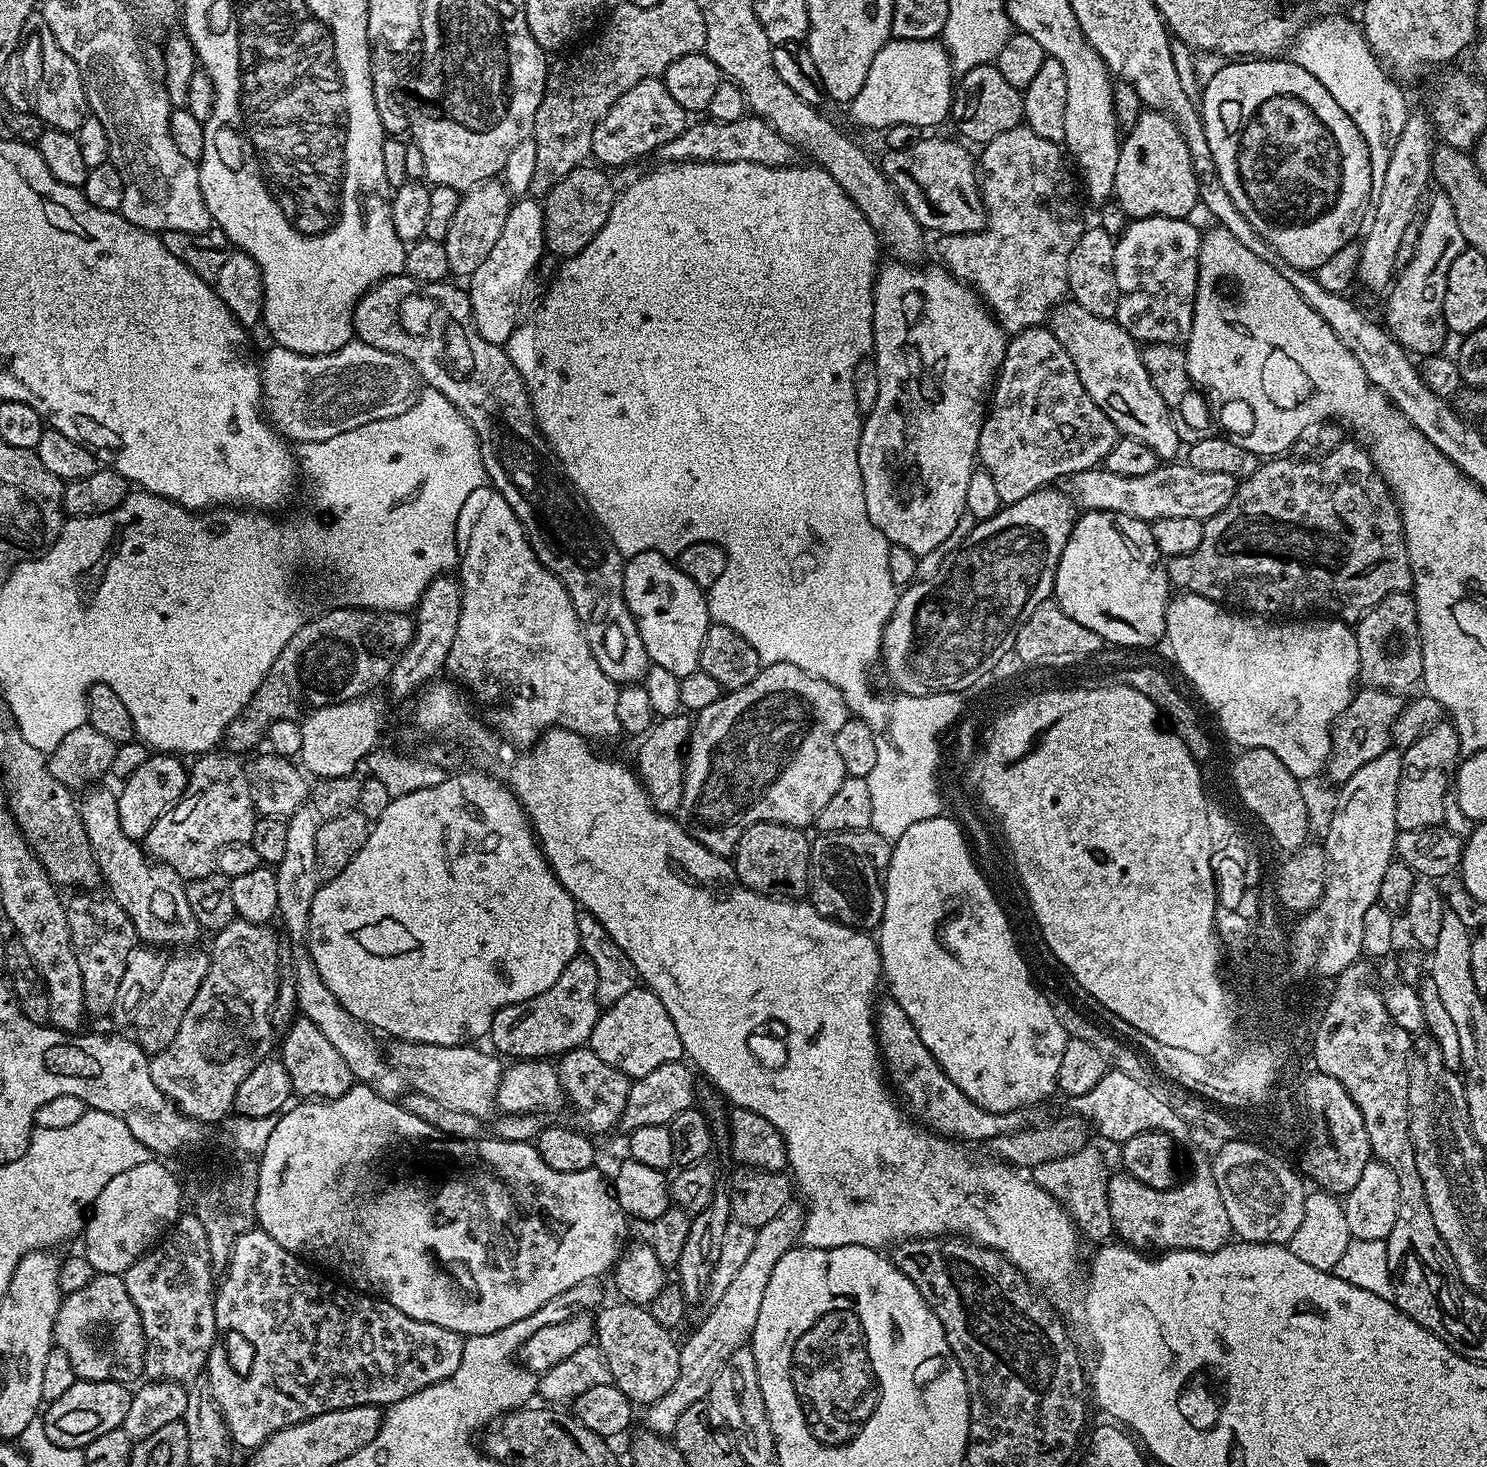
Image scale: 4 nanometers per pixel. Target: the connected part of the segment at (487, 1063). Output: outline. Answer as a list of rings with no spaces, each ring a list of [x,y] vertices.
[[[407,1042],[393,1043],[390,1060],[397,1069],[403,1071],[404,1079],[415,1091],[426,1094],[426,1098],[435,1098],[436,1101],[450,1106],[450,1110],[462,1110],[471,1116],[481,1118],[491,1117],[497,1111],[496,1089],[500,1087],[502,1079],[502,1064],[495,1060],[497,1057],[491,1051],[479,1052],[479,1047],[465,1046],[434,1046],[433,1044],[410,1044]]]

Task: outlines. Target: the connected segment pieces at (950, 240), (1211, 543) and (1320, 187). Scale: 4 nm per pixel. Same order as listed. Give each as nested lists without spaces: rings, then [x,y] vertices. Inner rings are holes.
[[[1021,126],[1006,130],[1006,134],[998,134],[998,138],[983,145],[981,152],[984,153],[978,156],[978,179],[988,223],[981,232],[944,236],[940,252],[948,271],[979,292],[980,299],[988,305],[1005,333],[1015,334],[1043,325],[1068,296],[1070,250],[1078,246],[1086,221],[1080,209],[1080,196],[1076,193],[1078,180],[1061,145]]]
[[[1360,442],[1340,444],[1338,450],[1330,450],[1328,456],[1317,460],[1265,459],[1252,474],[1237,483],[1236,493],[1231,502],[1221,512],[1204,521],[1204,533],[1202,542],[1198,542],[1198,550],[1194,550],[1190,554],[1171,557],[1167,561],[1166,567],[1168,582],[1173,589],[1179,590],[1181,593],[1189,592],[1195,596],[1201,596],[1232,610],[1243,610],[1248,614],[1276,614],[1272,612],[1304,614],[1307,613],[1304,611],[1309,608],[1312,611],[1309,613],[1327,614],[1329,617],[1345,622],[1359,622],[1375,604],[1382,602],[1382,598],[1395,592],[1408,592],[1412,586],[1412,571],[1406,550],[1400,507],[1396,505],[1396,500],[1392,497],[1392,491],[1389,490],[1388,483],[1385,482],[1382,473],[1374,466],[1368,448]]]
[[[1244,58],[1239,62],[1225,63],[1202,89],[1204,89],[1204,101],[1199,101],[1198,107],[1200,115],[1204,118],[1206,142],[1210,142],[1210,154],[1214,154],[1214,166],[1218,166],[1222,186],[1230,190],[1234,206],[1238,206],[1238,210],[1246,214],[1246,222],[1250,222],[1250,226],[1254,226],[1254,230],[1258,230],[1258,234],[1262,234],[1262,238],[1270,242],[1270,246],[1274,246],[1276,253],[1286,258],[1290,266],[1301,268],[1303,272],[1315,273],[1323,263],[1334,257],[1334,254],[1338,254],[1343,247],[1353,243],[1352,235],[1356,231],[1357,233],[1361,231],[1360,219],[1364,216],[1364,207],[1367,204],[1369,207],[1370,197],[1374,192],[1370,154],[1358,126],[1350,118],[1350,114],[1346,114],[1346,110],[1334,100],[1334,94],[1330,94],[1330,90],[1326,90],[1326,86],[1322,86],[1322,82],[1314,78],[1314,74],[1302,70],[1302,66],[1292,63],[1288,58]]]

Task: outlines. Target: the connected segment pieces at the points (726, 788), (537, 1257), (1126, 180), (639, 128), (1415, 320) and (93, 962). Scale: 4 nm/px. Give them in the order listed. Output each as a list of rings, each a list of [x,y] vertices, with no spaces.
[[[789,664],[763,665],[760,673],[754,678],[754,682],[721,695],[720,699],[714,701],[710,706],[706,706],[706,710],[702,710],[695,717],[692,736],[688,740],[684,757],[684,793],[680,803],[682,813],[684,812],[682,820],[688,833],[698,842],[702,842],[702,846],[714,850],[718,855],[731,857],[735,853],[744,831],[758,822],[789,824],[792,828],[803,829],[815,825],[816,816],[822,814],[822,806],[826,806],[826,802],[830,802],[830,797],[838,791],[838,786],[842,786],[846,775],[842,766],[842,757],[838,755],[836,735],[838,730],[842,730],[842,726],[848,719],[850,719],[848,701],[844,699],[844,696],[838,690],[838,686],[834,686],[817,676],[806,674],[806,670],[798,670],[798,666],[790,666]]]
[[[353,1086],[349,1092],[333,1100],[312,1098],[300,1102],[297,1108],[289,1107],[277,1119],[266,1141],[266,1150],[258,1157],[257,1225],[263,1232],[270,1234],[278,1246],[303,1254],[317,1265],[333,1264],[345,1276],[343,1279],[349,1285],[367,1290],[379,1299],[390,1302],[390,1306],[402,1310],[402,1314],[418,1322],[430,1322],[434,1326],[454,1330],[465,1338],[494,1334],[494,1330],[522,1322],[522,1318],[534,1314],[534,1310],[546,1306],[546,1302],[558,1294],[578,1286],[578,1282],[586,1282],[586,1278],[604,1278],[607,1272],[609,1275],[613,1271],[616,1261],[622,1255],[620,1236],[627,1234],[630,1220],[618,1206],[615,1191],[610,1190],[609,1181],[608,1184],[604,1181],[599,1167],[562,1174],[558,1170],[550,1170],[535,1143],[527,1140],[454,1140],[433,1136],[432,1127],[422,1122],[422,1118],[410,1114],[397,1101],[387,1100],[367,1086]]]
[[[1144,110],[1144,113],[1137,118],[1132,124],[1132,129],[1127,129],[1126,135],[1123,137],[1120,153],[1118,154],[1118,170],[1114,174],[1114,200],[1120,205],[1120,209],[1134,220],[1142,218],[1150,218],[1151,216],[1165,216],[1166,218],[1178,218],[1183,220],[1190,214],[1190,210],[1194,210],[1194,206],[1200,203],[1200,195],[1198,194],[1198,178],[1194,178],[1194,162],[1190,160],[1190,150],[1186,144],[1186,138],[1180,133],[1180,127],[1176,125],[1175,120],[1166,112],[1159,110]]]
[[[651,76],[638,82],[638,86],[630,86],[630,90],[626,90],[610,110],[606,110],[602,122],[598,122],[594,130],[592,156],[600,159],[601,165],[609,164],[604,165],[609,169],[620,168],[646,152],[655,153],[657,148],[683,134],[685,127],[684,108],[670,98],[670,90],[666,90],[663,79]]]
[[[1443,194],[1434,195],[1430,214],[1420,225],[1418,246],[1414,246],[1410,262],[1399,269],[1386,292],[1386,328],[1403,348],[1407,348],[1409,353],[1417,357],[1437,355],[1443,349],[1440,347],[1443,346],[1444,339],[1449,339],[1450,333],[1444,321],[1446,278],[1450,278],[1450,265],[1454,258],[1458,258],[1458,254],[1462,254],[1465,247],[1453,203]]]
[[[76,895],[72,901],[67,901],[66,922],[70,926],[70,938],[78,958],[78,970],[82,970],[84,1010],[89,1017],[107,1017],[114,1006],[114,997],[118,995],[122,974],[126,974],[126,962],[138,947],[136,927],[134,922],[130,922],[126,910],[122,910],[122,906],[118,906],[111,895]]]

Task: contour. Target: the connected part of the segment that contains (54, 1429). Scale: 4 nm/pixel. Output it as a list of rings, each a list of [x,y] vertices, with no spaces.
[[[77,1379],[76,1384],[70,1386],[66,1394],[62,1394],[62,1398],[51,1401],[43,1409],[46,1438],[63,1448],[83,1450],[87,1444],[94,1442],[94,1438],[102,1438],[102,1434],[110,1434],[110,1430],[124,1427],[132,1397],[133,1393],[127,1384],[119,1384],[113,1380]]]

